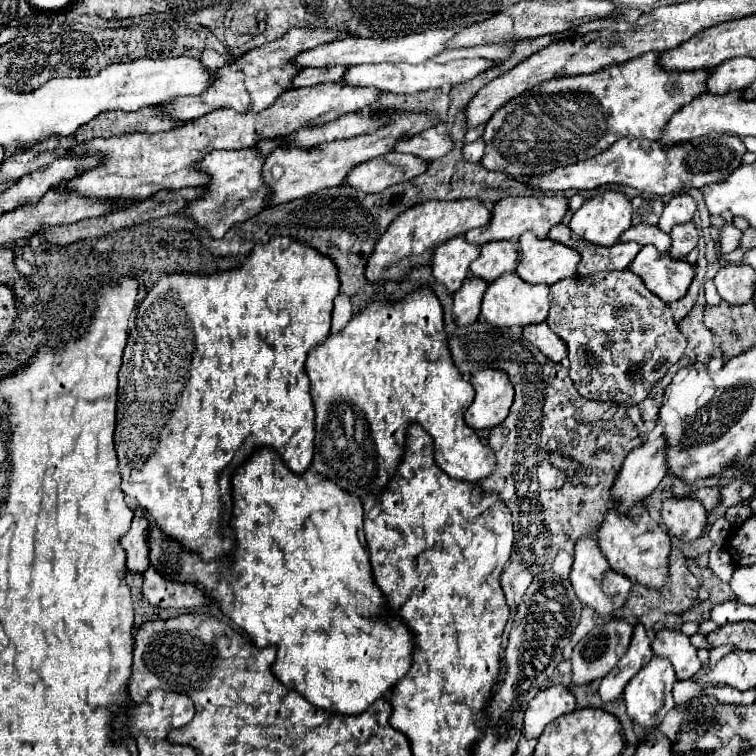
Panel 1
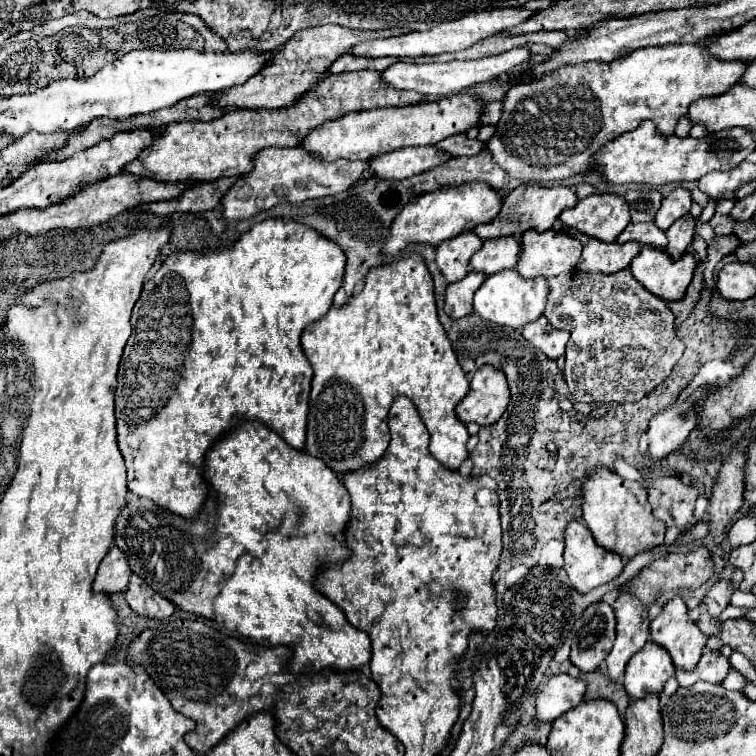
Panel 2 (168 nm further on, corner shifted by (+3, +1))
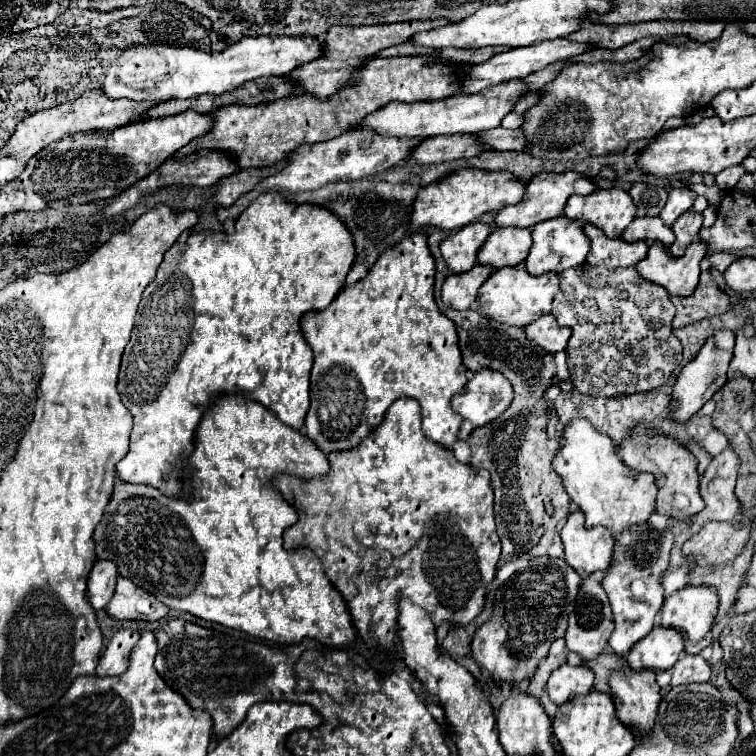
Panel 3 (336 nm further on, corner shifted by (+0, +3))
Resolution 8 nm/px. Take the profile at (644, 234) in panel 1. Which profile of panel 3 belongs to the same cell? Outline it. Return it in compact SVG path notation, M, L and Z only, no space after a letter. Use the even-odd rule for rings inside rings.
M634 218L632 224L624 230L622 240L624 242L644 240L646 244L662 242L664 246L670 246L674 242L674 232L660 218Z

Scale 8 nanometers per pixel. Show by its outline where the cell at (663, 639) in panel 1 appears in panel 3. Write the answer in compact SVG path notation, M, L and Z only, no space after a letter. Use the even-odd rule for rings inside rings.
M686 586L686 588L674 592L672 596L668 596L664 600L664 606L660 610L660 624L668 626L668 628L674 628L674 630L678 630L682 634L686 654L700 654L702 648L706 648L712 642L710 624L714 622L716 604L718 604L718 596L716 596L714 588Z

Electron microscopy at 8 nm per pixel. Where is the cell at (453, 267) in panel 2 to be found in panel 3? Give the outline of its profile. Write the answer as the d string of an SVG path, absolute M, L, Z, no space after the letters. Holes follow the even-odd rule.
M474 222L464 226L462 230L450 234L446 240L440 242L442 258L450 272L462 274L468 272L476 264L476 254L480 246L486 242L490 234L490 226L482 222Z

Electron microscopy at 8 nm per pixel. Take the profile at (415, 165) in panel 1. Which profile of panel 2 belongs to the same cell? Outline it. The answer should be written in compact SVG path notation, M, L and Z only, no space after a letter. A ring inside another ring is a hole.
M417 146L417 148L405 148L405 150L395 150L395 152L375 156L371 160L371 170L379 178L403 180L407 176L427 172L427 170L447 162L449 158L451 158L451 154L447 156L437 146Z

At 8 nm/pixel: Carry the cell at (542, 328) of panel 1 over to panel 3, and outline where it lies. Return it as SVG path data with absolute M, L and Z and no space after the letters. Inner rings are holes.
M544 314L536 322L526 326L526 336L530 338L530 341L538 344L550 354L562 352L568 344L570 334L572 334L570 328L558 326L558 322L552 314Z

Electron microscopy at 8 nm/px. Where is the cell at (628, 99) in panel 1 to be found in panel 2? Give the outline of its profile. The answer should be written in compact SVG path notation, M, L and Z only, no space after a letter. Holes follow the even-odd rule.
M691 44L647 46L647 48L633 50L633 54L627 54L627 56L623 56L623 58L617 58L617 60L613 60L611 64L605 64L605 62L583 62L583 64L575 64L575 66L561 66L561 68L557 68L557 70L553 70L553 72L547 72L541 80L533 80L533 82L529 82L529 84L517 84L517 86L513 86L513 88L507 92L507 96L505 96L505 100L503 100L503 104L505 104L503 116L501 116L501 120L497 122L497 132L495 132L495 136L487 142L487 148L491 150L495 162L497 162L509 176L519 178L519 180L523 180L523 182L531 182L531 180L533 180L533 182L547 182L547 180L563 180L563 178L569 178L569 176L577 176L577 174L589 172L589 166L591 166L591 162L593 162L593 154L595 154L599 148L603 148L603 146L605 146L607 142L611 142L611 140L619 138L621 134L635 130L643 120L655 122L657 128L659 128L659 132L665 134L665 136L675 134L675 126L677 126L679 118L681 118L683 114L687 114L689 106L691 106L695 100L699 100L699 98L703 98L703 96L725 94L731 86L739 84L739 78L743 76L743 70L745 70L745 68L747 68L745 62L727 62L727 60L715 58L713 54L709 54L707 46L703 46L703 44L695 44L695 46L691 46Z

